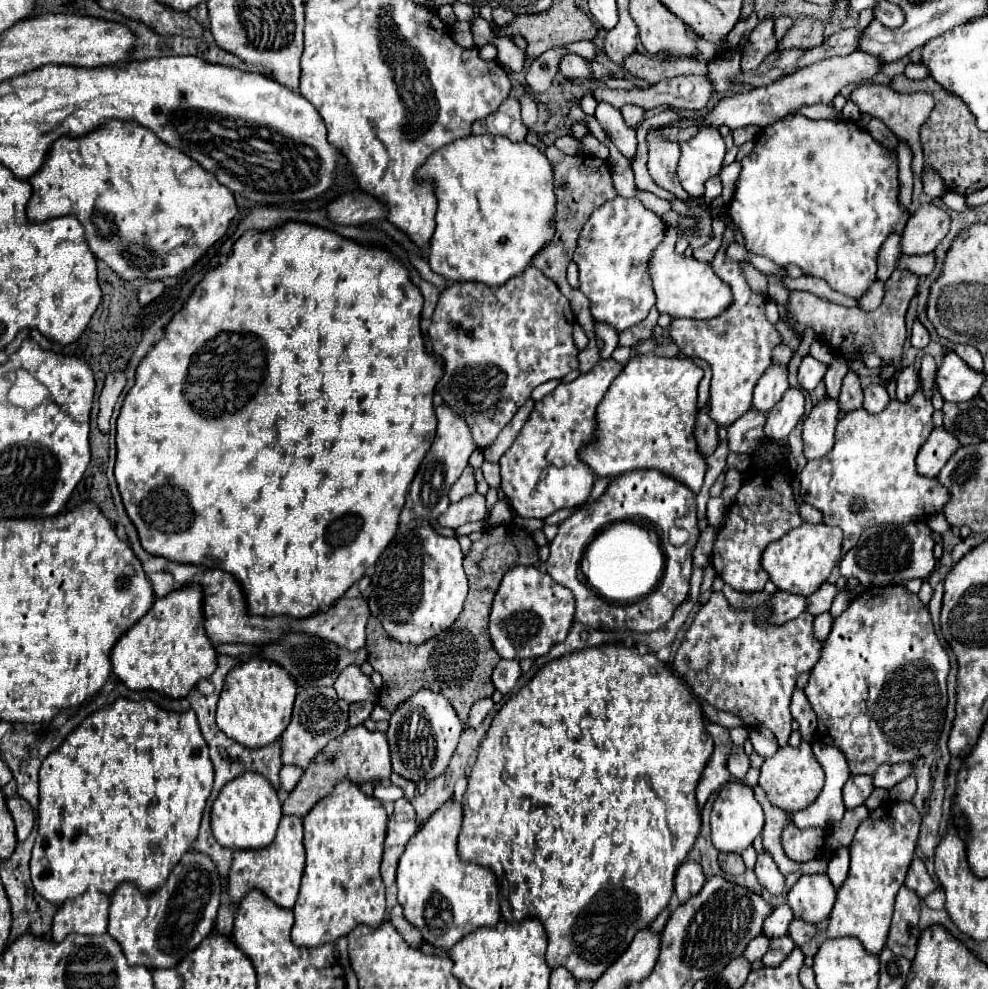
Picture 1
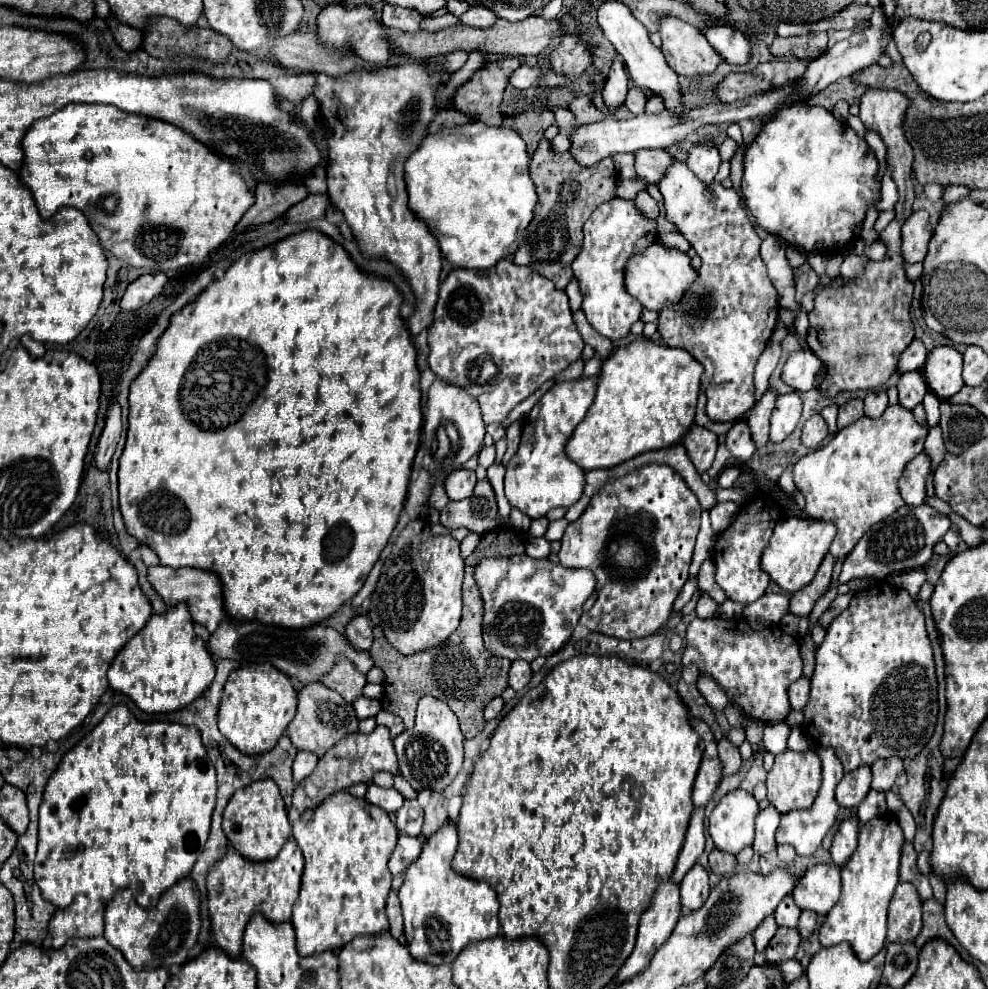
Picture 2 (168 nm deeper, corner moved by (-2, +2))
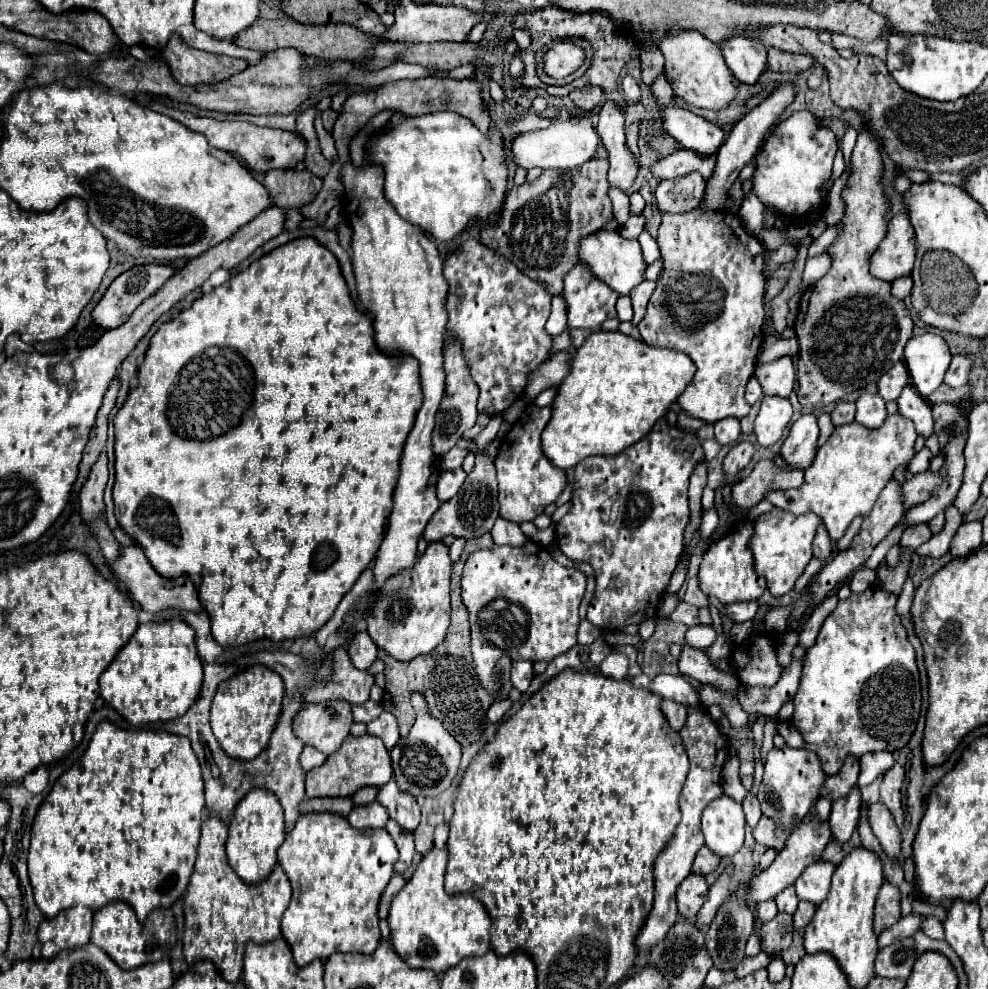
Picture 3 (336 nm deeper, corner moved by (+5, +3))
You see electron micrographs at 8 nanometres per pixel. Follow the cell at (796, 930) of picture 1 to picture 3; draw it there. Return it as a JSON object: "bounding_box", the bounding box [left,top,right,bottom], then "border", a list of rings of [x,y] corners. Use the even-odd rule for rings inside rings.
{"bounding_box":[794,901,816,929],"border":[[[800,901],[798,909],[794,913],[794,929],[804,929],[810,923],[810,919],[814,917],[814,911],[816,911],[816,905],[812,905],[808,901]]]}

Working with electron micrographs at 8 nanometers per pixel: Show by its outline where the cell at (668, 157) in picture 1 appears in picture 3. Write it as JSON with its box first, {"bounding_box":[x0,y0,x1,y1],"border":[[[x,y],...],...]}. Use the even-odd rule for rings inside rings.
{"bounding_box":[638,209,766,423],"border":[[[694,209],[690,213],[662,213],[662,223],[658,229],[658,245],[660,245],[660,255],[664,259],[664,271],[658,277],[658,287],[650,297],[648,309],[644,319],[638,323],[638,331],[642,341],[646,341],[652,347],[668,347],[668,349],[678,349],[682,353],[686,353],[694,363],[696,363],[696,377],[690,381],[690,385],[684,389],[684,393],[678,397],[678,405],[696,419],[702,419],[706,423],[716,423],[722,421],[726,417],[736,417],[742,419],[744,415],[748,415],[750,405],[744,401],[744,389],[748,379],[754,375],[756,369],[756,353],[758,347],[764,339],[762,335],[762,325],[764,325],[764,285],[766,285],[766,277],[764,277],[764,257],[766,251],[762,247],[762,243],[744,227],[742,219],[730,211],[720,211],[720,213],[706,213],[706,209]]]}

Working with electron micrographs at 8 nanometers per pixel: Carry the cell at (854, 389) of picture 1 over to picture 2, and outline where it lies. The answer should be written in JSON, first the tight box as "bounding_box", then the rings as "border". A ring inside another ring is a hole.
{"bounding_box":[837,398,863,428],"border":[[[855,398],[855,400],[849,400],[845,406],[839,408],[839,418],[837,418],[837,424],[839,428],[845,428],[849,424],[853,424],[855,420],[863,418],[863,400]]]}

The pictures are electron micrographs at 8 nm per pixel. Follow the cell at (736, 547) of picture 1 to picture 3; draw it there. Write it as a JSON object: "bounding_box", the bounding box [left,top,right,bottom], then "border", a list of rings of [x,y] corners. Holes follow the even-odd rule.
{"bounding_box":[698,519,766,605],"border":[[[746,519],[746,521],[736,523],[724,537],[720,537],[716,543],[710,545],[710,549],[706,551],[706,555],[700,563],[700,571],[698,571],[700,589],[706,595],[716,597],[724,605],[730,605],[736,601],[758,599],[766,589],[766,579],[754,571],[754,557],[752,557],[752,549],[750,549],[752,533],[754,533],[752,521]]]}

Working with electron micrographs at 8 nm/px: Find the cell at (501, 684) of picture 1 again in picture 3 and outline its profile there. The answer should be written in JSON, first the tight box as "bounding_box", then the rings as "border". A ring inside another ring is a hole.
{"bounding_box":[510,661,534,693],"border":[[[514,661],[512,671],[510,671],[510,681],[518,691],[524,693],[528,689],[532,677],[534,677],[534,671],[532,671],[532,663],[530,661]]]}

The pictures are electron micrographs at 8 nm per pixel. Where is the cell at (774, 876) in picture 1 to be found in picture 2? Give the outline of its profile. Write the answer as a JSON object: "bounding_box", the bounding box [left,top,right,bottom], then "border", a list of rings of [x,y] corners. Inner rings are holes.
{"bounding_box":[753,806,781,854],"border":[[[767,806],[757,814],[755,842],[753,842],[755,852],[767,854],[775,848],[775,826],[779,826],[779,818],[781,818],[781,814],[773,806]]]}

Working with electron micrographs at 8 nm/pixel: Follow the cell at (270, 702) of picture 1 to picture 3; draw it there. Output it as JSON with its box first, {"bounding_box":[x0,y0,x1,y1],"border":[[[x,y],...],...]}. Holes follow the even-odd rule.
{"bounding_box":[210,665,284,759],"border":[[[252,665],[230,679],[226,679],[214,699],[210,709],[210,725],[220,747],[234,759],[254,759],[258,757],[270,741],[270,735],[278,723],[284,699],[284,681],[278,673],[264,665]]]}

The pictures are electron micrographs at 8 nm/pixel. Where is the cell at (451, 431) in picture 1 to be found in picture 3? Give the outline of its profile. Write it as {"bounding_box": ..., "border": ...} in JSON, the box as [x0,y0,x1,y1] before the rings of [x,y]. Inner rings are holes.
{"bounding_box":[432,345,478,457],"border":[[[446,345],[444,349],[444,373],[446,373],[446,387],[444,387],[444,401],[440,401],[440,409],[436,413],[436,429],[432,431],[432,451],[436,457],[442,457],[452,447],[464,439],[464,431],[476,425],[476,401],[478,401],[478,387],[470,377],[468,365],[462,357],[460,345]]]}

